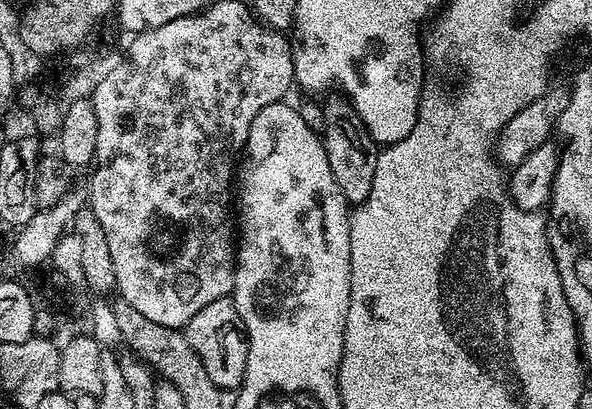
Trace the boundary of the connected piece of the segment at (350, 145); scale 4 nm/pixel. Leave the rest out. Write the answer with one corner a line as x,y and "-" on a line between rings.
338,94
331,95
330,98
327,104
321,105
323,128
320,139
326,147
328,166
332,166
332,178
336,178
336,186
340,186
347,205
357,206
366,201
368,190
372,186
380,148
362,125
362,119
350,101

